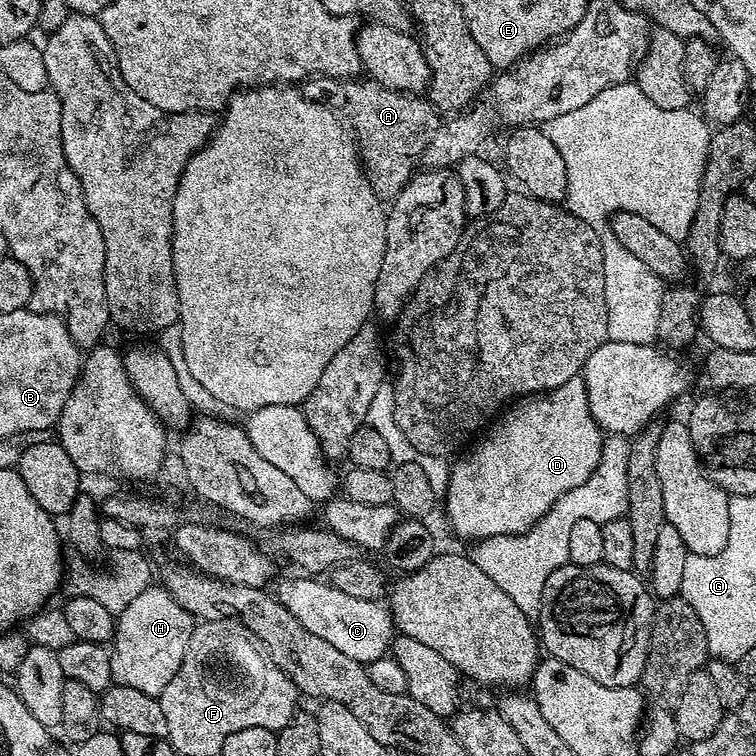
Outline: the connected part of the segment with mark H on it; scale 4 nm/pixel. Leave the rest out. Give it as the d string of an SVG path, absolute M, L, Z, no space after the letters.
M146 586L129 605L116 616L116 635L110 641L110 674L113 684L130 686L159 698L170 678L178 674L186 646L192 637L194 617L162 586Z

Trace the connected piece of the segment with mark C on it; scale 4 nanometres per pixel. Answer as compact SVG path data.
M291 578L284 580L274 589L274 595L310 634L318 634L330 646L335 646L341 654L354 658L354 662L370 665L376 659L389 655L394 637L398 629L392 619L391 611L383 608L380 600L366 598L350 598L350 594L342 594L331 582L320 578Z

